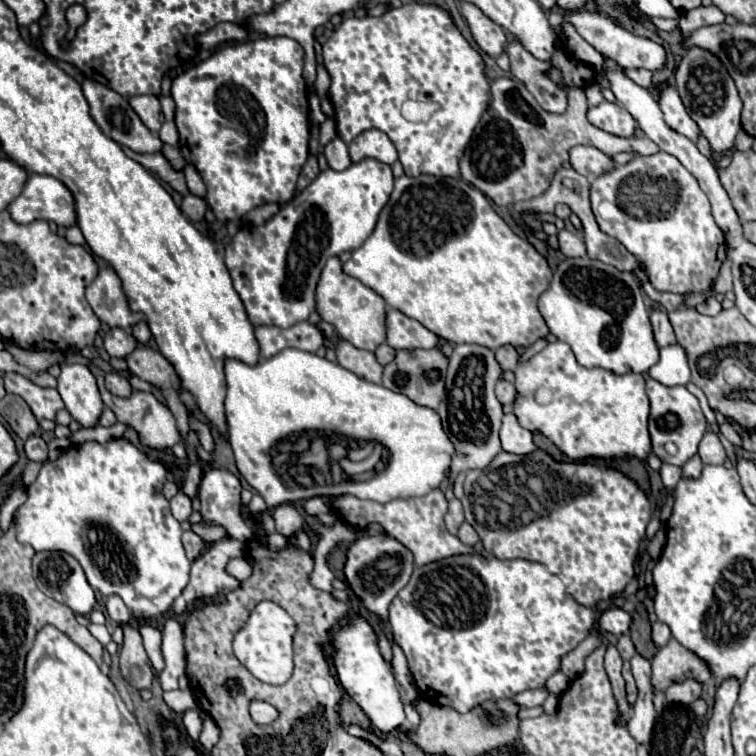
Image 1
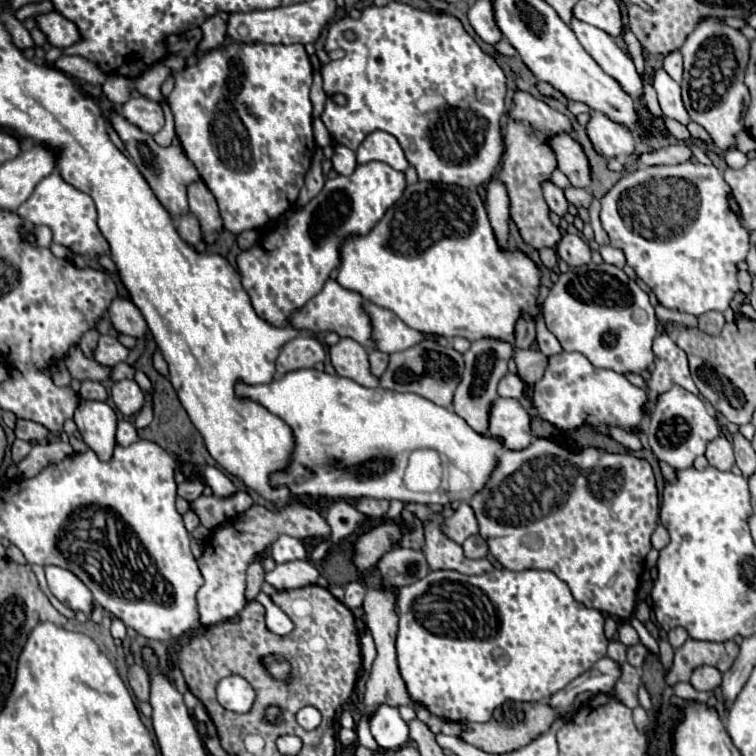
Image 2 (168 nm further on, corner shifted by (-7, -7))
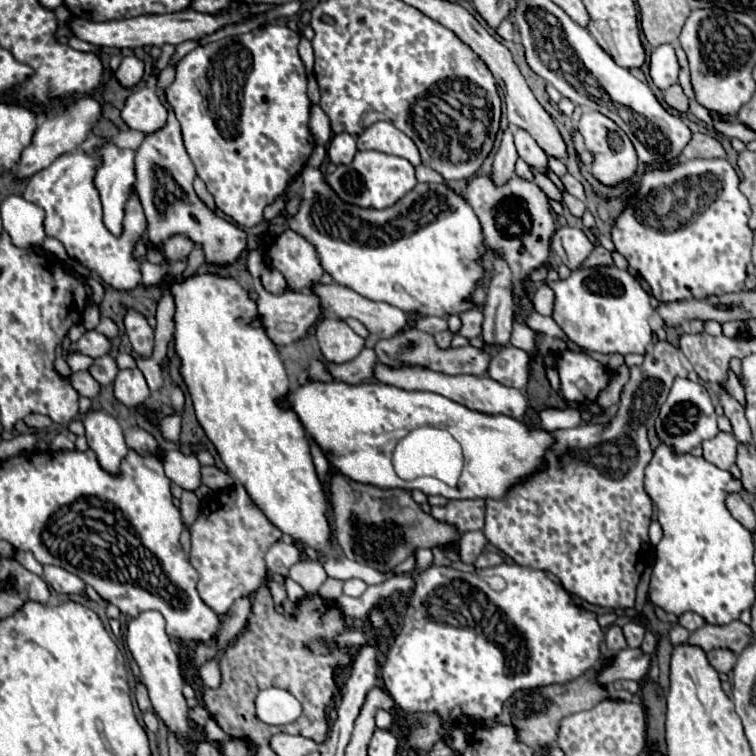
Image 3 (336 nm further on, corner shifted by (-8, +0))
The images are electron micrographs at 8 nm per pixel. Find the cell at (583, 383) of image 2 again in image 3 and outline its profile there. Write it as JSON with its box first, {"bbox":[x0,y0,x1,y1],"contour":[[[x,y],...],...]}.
{"bbox":[556,350,610,402],"contour":[[[582,350],[562,352],[556,360],[556,368],[560,374],[562,398],[568,402],[596,400],[610,384],[610,370]]]}

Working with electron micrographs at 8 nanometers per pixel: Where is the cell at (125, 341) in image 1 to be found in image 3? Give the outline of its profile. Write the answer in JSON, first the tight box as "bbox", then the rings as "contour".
{"bbox":[70,330,110,358],"contour":[[[88,330],[76,344],[70,346],[70,350],[78,350],[92,358],[100,358],[110,352],[110,340],[96,330]]]}

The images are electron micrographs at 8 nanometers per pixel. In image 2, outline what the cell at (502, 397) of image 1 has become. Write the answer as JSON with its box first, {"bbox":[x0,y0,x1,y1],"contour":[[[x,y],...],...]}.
{"bbox":[497,371,525,399],"contour":[[[507,371],[505,379],[501,379],[501,383],[497,387],[497,393],[501,397],[515,397],[515,399],[519,399],[523,395],[523,389],[525,389],[525,383],[521,381],[521,377],[511,373],[511,371]]]}

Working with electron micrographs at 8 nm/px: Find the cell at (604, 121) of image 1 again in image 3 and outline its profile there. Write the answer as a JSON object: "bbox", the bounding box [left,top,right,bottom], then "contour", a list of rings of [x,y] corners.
{"bbox":[578,112,638,186],"contour":[[[586,112],[578,122],[578,132],[584,136],[586,148],[594,154],[594,164],[592,164],[590,172],[602,184],[612,186],[612,184],[618,184],[618,182],[622,182],[634,174],[634,170],[638,166],[636,150],[634,150],[630,138],[626,136],[626,132],[616,122],[612,122],[610,118],[606,118],[600,112]]]}

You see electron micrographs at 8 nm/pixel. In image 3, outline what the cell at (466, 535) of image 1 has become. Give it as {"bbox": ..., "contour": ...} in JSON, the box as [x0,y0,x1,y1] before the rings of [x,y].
{"bbox":[458,530,486,564],"contour":[[[480,530],[464,532],[458,542],[458,554],[464,564],[472,564],[478,558],[478,554],[484,550],[484,546],[486,546],[486,538]]]}

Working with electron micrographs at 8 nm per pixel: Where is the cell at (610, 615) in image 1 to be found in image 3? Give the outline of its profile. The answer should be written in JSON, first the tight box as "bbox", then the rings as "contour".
{"bbox":[622,622,646,648],"contour":[[[628,622],[628,624],[622,626],[622,630],[624,630],[624,636],[628,640],[628,646],[630,648],[638,648],[640,642],[642,642],[642,638],[644,638],[646,628],[640,622]]]}

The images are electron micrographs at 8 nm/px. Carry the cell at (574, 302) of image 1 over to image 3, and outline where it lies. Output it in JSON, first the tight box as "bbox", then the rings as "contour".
{"bbox":[550,266,654,354],"contour":[[[616,266],[572,270],[568,278],[550,284],[554,290],[554,322],[586,352],[602,354],[644,354],[652,342],[650,316],[654,308],[648,292],[628,272]]]}

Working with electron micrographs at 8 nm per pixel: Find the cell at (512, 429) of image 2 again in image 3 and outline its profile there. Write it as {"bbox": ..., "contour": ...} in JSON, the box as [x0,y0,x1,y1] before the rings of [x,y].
{"bbox":[376,364,526,420],"contour":[[[378,364],[378,372],[376,378],[384,384],[392,384],[404,390],[428,390],[440,396],[446,396],[470,410],[482,412],[482,414],[504,414],[510,416],[514,420],[522,420],[524,412],[526,412],[526,398],[520,390],[498,384],[496,380],[490,380],[490,376],[446,376],[446,374],[438,374],[438,372],[426,372],[426,368],[406,368],[406,372],[390,372],[390,368],[382,368],[382,364]]]}

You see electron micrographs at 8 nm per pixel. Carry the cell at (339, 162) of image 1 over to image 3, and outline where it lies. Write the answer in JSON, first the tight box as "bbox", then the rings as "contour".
{"bbox":[328,134,356,164],"contour":[[[336,134],[328,146],[328,158],[334,164],[350,164],[356,152],[356,138],[350,134]]]}

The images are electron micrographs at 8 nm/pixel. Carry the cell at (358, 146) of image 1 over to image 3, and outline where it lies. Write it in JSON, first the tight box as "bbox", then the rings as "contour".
{"bbox":[358,122,420,164],"contour":[[[376,122],[358,136],[358,150],[378,150],[384,154],[406,158],[410,164],[420,164],[416,144],[398,130],[392,122]]]}

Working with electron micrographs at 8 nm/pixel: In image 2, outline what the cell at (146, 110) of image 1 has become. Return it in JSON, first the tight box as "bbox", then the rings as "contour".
{"bbox":[121,97,165,135],"contour":[[[137,97],[137,99],[125,101],[121,115],[123,115],[129,123],[137,125],[141,131],[145,131],[145,133],[149,133],[149,135],[159,133],[161,127],[163,127],[163,123],[165,123],[165,119],[163,119],[163,109],[161,109],[157,103],[145,99],[145,97]]]}

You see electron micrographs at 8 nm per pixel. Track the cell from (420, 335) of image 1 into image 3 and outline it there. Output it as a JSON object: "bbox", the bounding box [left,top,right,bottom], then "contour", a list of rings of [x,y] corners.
{"bbox":[314,284,408,348],"contour":[[[332,284],[332,286],[316,286],[314,292],[320,296],[322,304],[326,310],[332,310],[338,318],[356,318],[360,320],[366,330],[368,330],[368,338],[366,338],[366,346],[372,348],[378,340],[386,340],[386,338],[392,338],[396,336],[406,324],[408,324],[408,316],[400,310],[400,308],[394,308],[392,304],[386,304],[386,302],[374,302],[374,300],[368,300],[364,296],[360,296],[358,292],[346,288],[346,286],[338,286],[338,284]]]}

